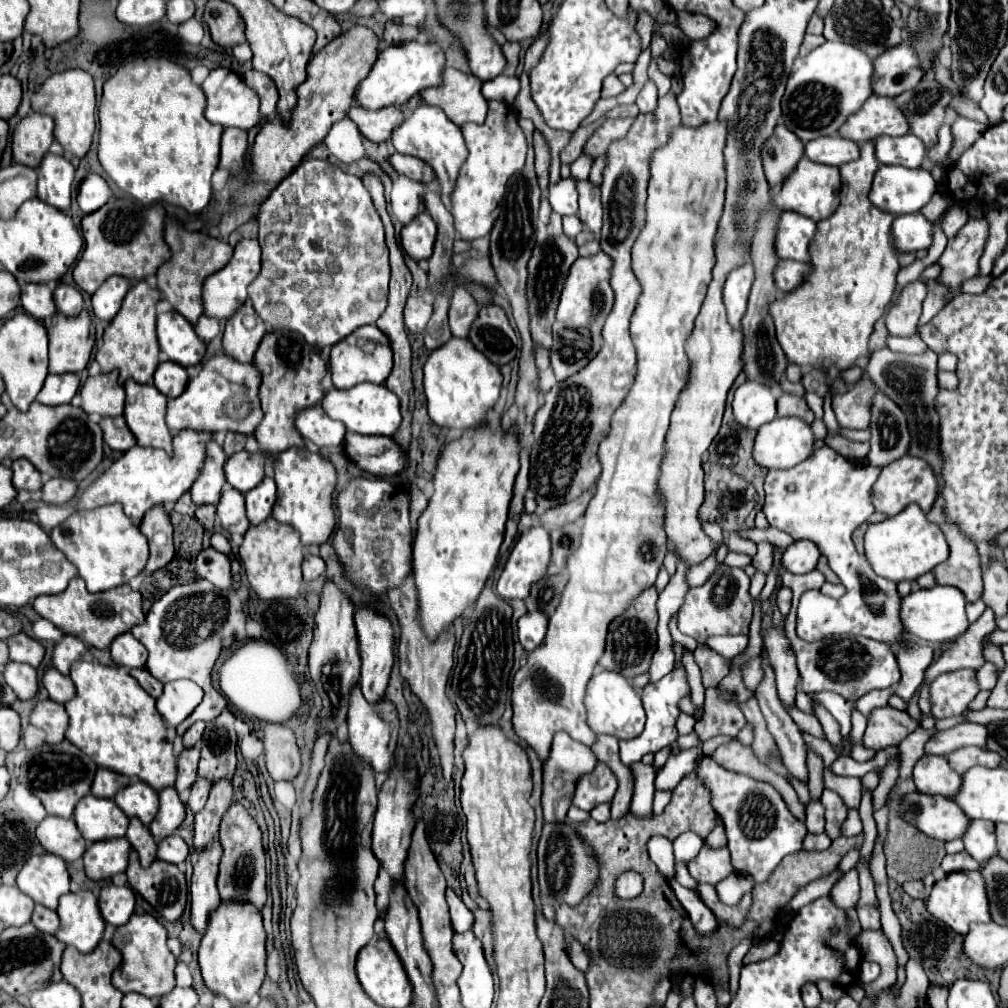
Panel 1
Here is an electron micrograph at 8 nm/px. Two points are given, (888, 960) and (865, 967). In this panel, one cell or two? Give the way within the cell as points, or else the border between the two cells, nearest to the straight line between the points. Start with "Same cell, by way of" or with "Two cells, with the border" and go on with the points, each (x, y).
Two cells, with the border (861, 984), (873, 983), (880, 976), (881, 973), (881, 967), (878, 962), (868, 959), (862, 959)

